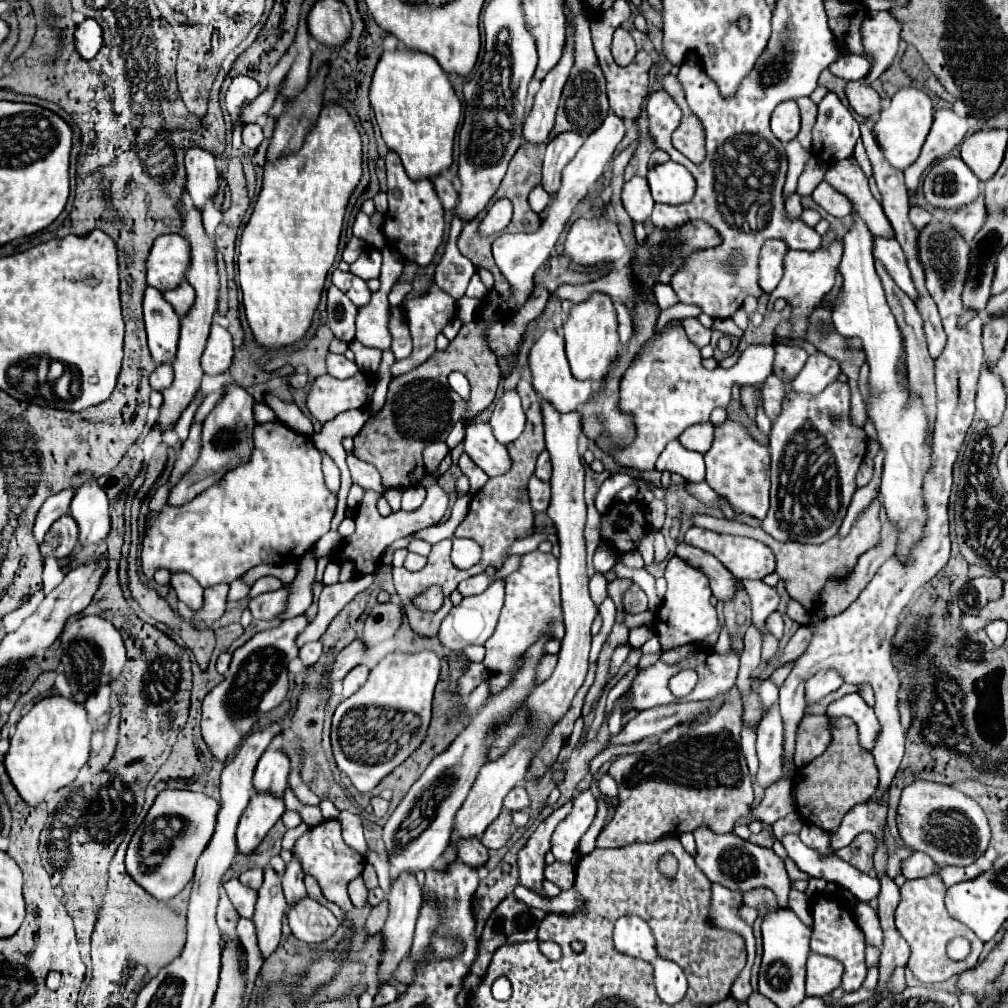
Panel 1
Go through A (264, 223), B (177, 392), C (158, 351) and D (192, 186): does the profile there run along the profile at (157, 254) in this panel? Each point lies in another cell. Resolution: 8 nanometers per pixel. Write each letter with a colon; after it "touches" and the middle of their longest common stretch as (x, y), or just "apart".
A: apart
B: touches (189, 253)
C: touches (155, 288)
D: apart

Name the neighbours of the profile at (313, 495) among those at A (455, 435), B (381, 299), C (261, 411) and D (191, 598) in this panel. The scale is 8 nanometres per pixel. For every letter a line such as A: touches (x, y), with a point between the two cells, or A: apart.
A: apart
B: apart
C: touches (267, 421)
D: touches (191, 576)

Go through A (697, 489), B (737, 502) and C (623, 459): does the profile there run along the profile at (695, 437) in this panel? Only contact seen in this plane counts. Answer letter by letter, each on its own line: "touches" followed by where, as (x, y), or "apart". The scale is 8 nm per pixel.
A: apart
B: touches (712, 441)
C: touches (691, 425)

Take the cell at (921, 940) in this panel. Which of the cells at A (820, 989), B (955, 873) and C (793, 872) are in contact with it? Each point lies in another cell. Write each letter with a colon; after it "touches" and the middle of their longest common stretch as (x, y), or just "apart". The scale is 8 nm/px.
A: apart
B: touches (942, 879)
C: apart

